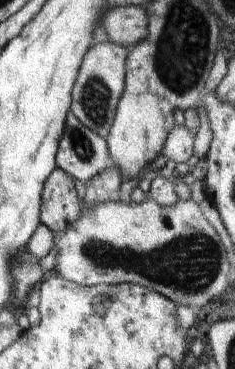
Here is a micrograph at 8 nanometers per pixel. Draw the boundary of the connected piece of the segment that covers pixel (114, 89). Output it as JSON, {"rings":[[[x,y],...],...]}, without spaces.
{"rings":[[[114,42],[94,43],[83,56],[79,74],[72,92],[71,112],[73,116],[106,139],[109,136],[117,110],[117,103],[125,90],[125,64],[128,49]]]}

